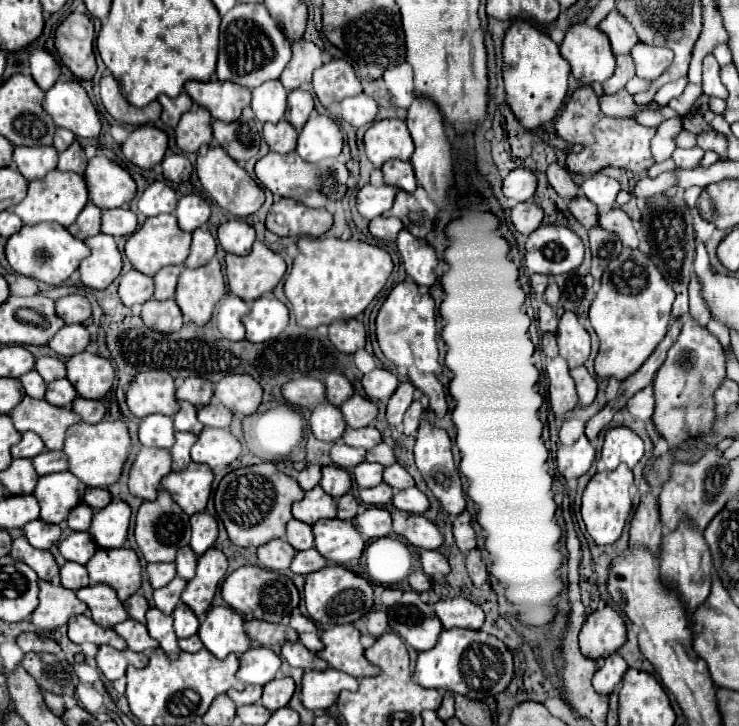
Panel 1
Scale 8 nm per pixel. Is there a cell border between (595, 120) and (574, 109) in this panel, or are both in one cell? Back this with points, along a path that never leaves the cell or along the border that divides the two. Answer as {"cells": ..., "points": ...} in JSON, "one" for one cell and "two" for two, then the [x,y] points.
{"cells":"one","points":[[581,112]]}

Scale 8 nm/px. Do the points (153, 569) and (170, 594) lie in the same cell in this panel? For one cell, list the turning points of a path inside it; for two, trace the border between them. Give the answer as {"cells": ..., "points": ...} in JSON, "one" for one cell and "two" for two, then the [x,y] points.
{"cells":"two","points":[[154,589],[160,589],[162,588],[162,586],[166,586],[166,584],[169,584],[175,577],[177,577]]}

